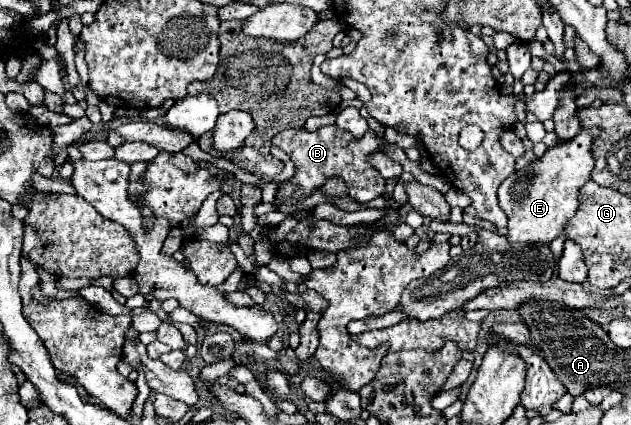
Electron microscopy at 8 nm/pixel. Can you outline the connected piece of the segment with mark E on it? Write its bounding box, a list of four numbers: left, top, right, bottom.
[499,128,599,244]

